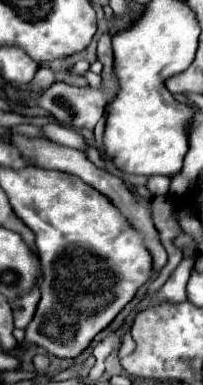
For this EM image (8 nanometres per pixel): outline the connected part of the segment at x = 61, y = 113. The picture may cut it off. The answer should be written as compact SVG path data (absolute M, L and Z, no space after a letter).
M102 35L98 41L98 59L104 63L104 71L102 71L102 89L80 89L80 87L72 87L66 85L62 81L56 81L50 89L46 89L34 103L48 109L60 123L64 123L66 127L86 127L86 129L94 129L94 125L98 123L98 119L104 113L104 107L108 101L112 101L118 93L118 77L114 77L114 55L112 55L112 43L110 43L110 35Z

